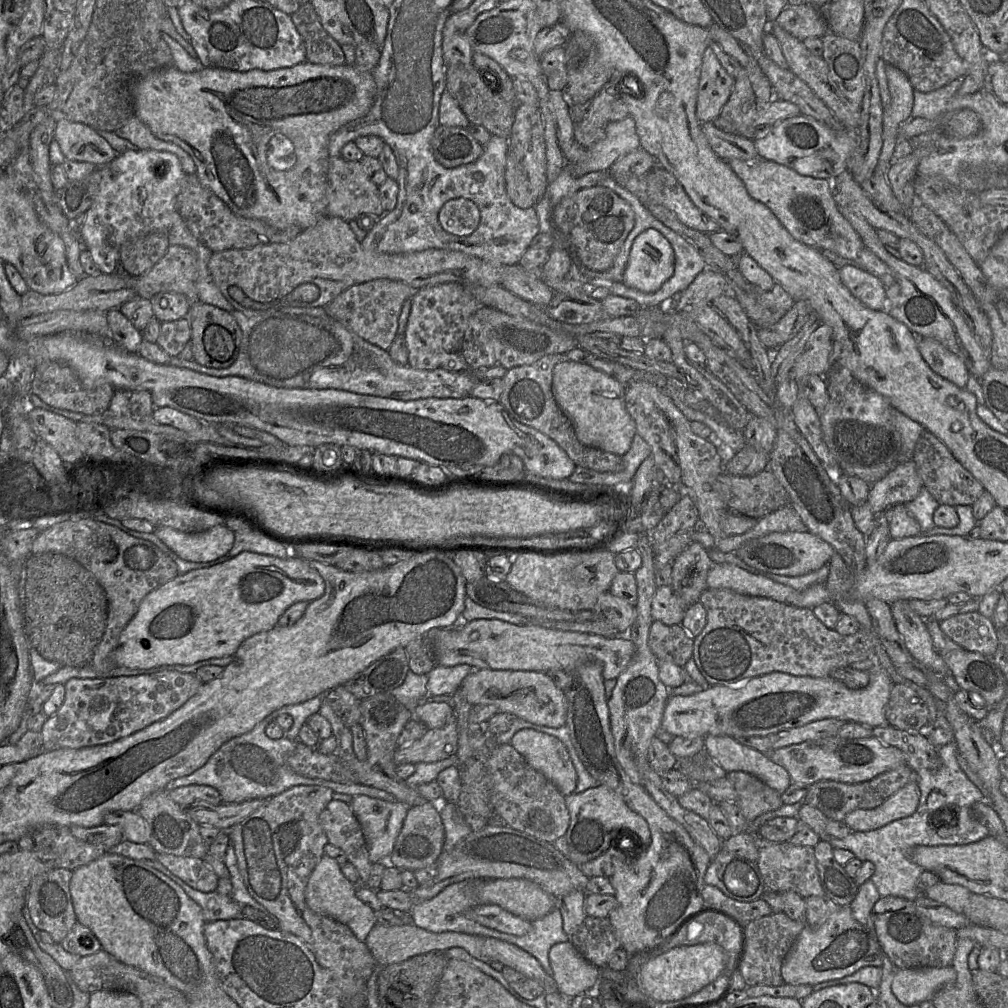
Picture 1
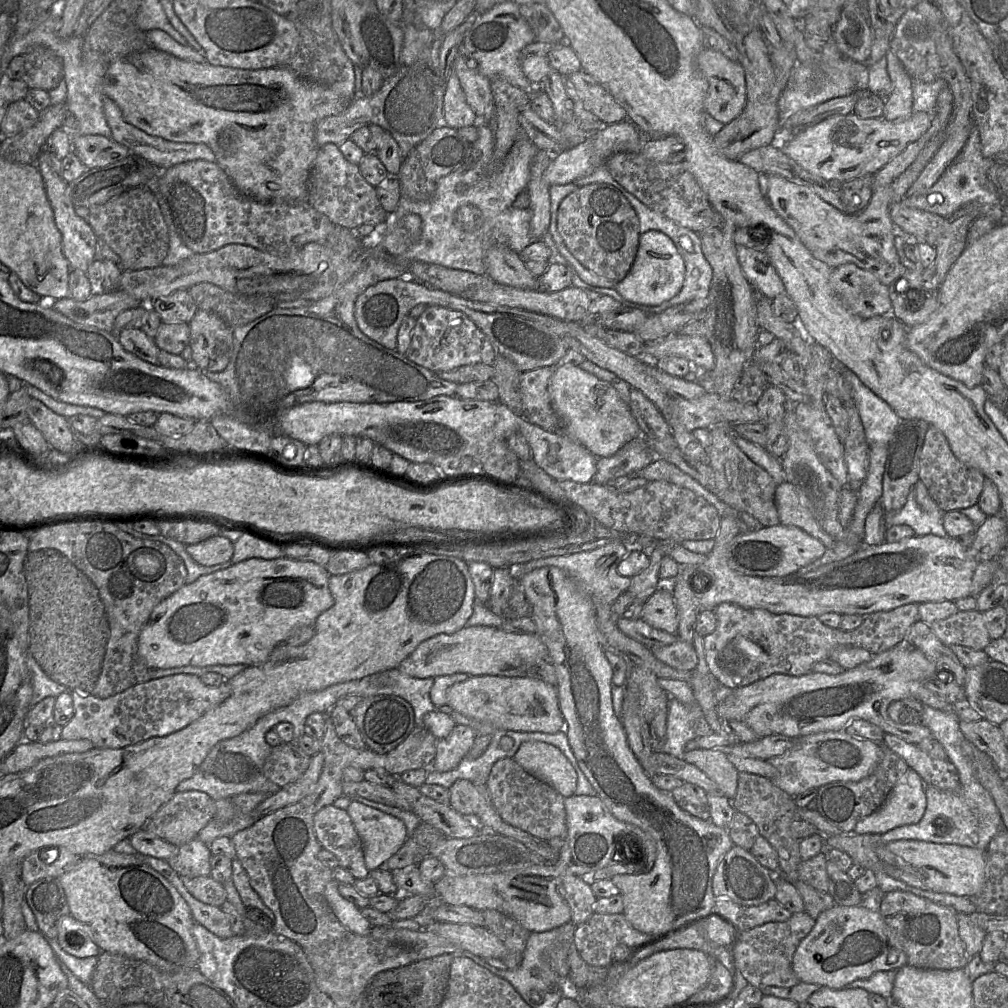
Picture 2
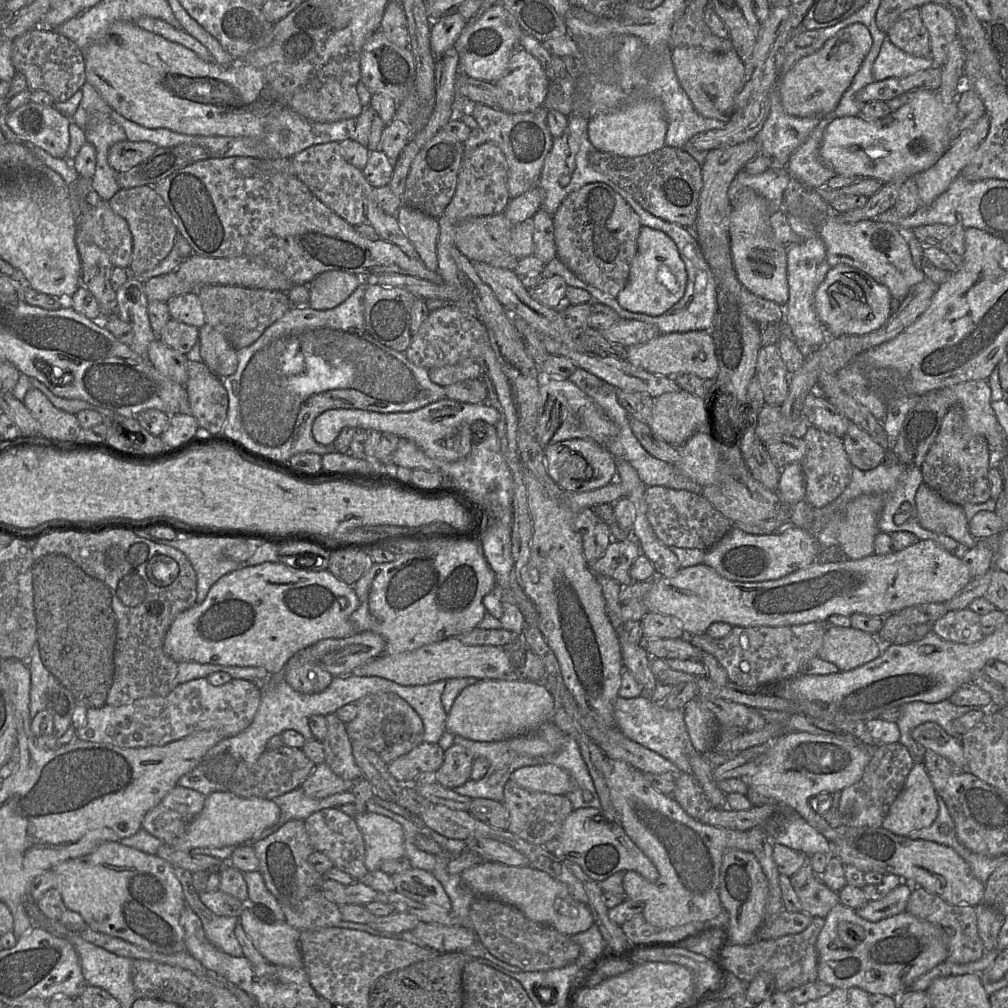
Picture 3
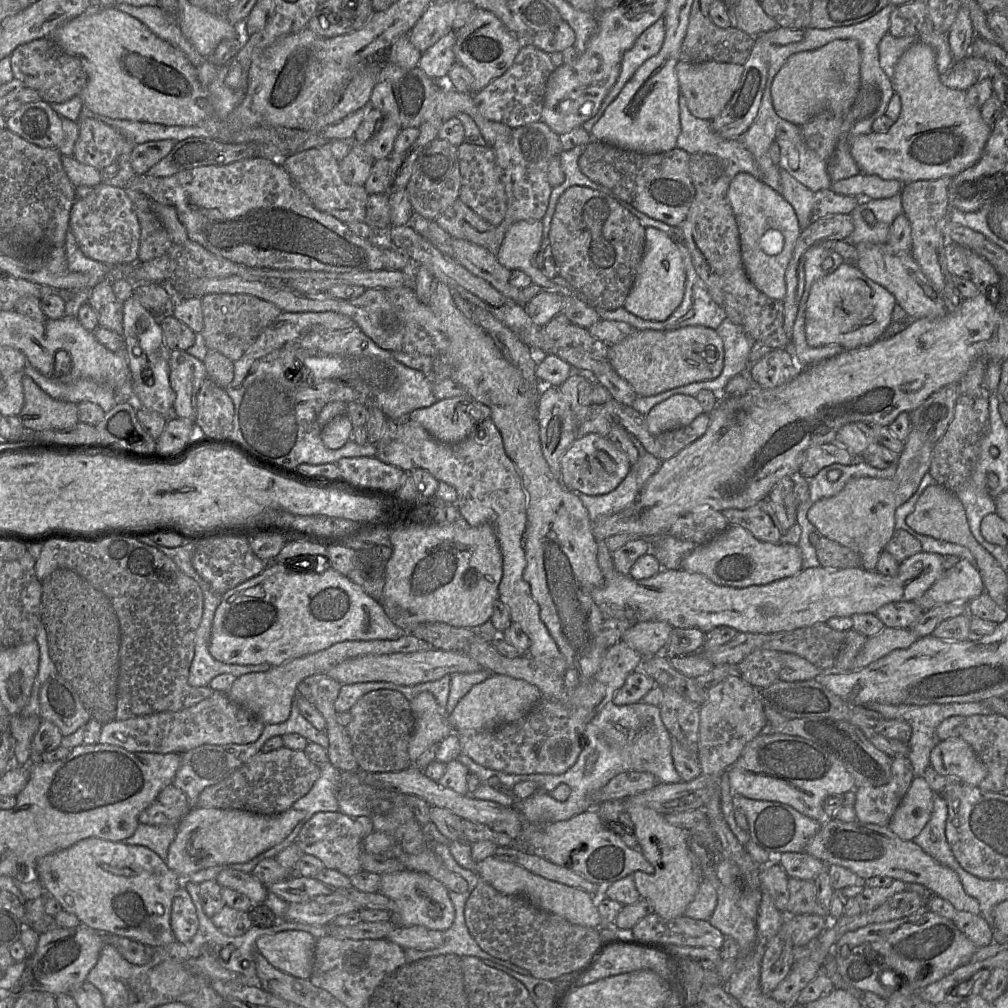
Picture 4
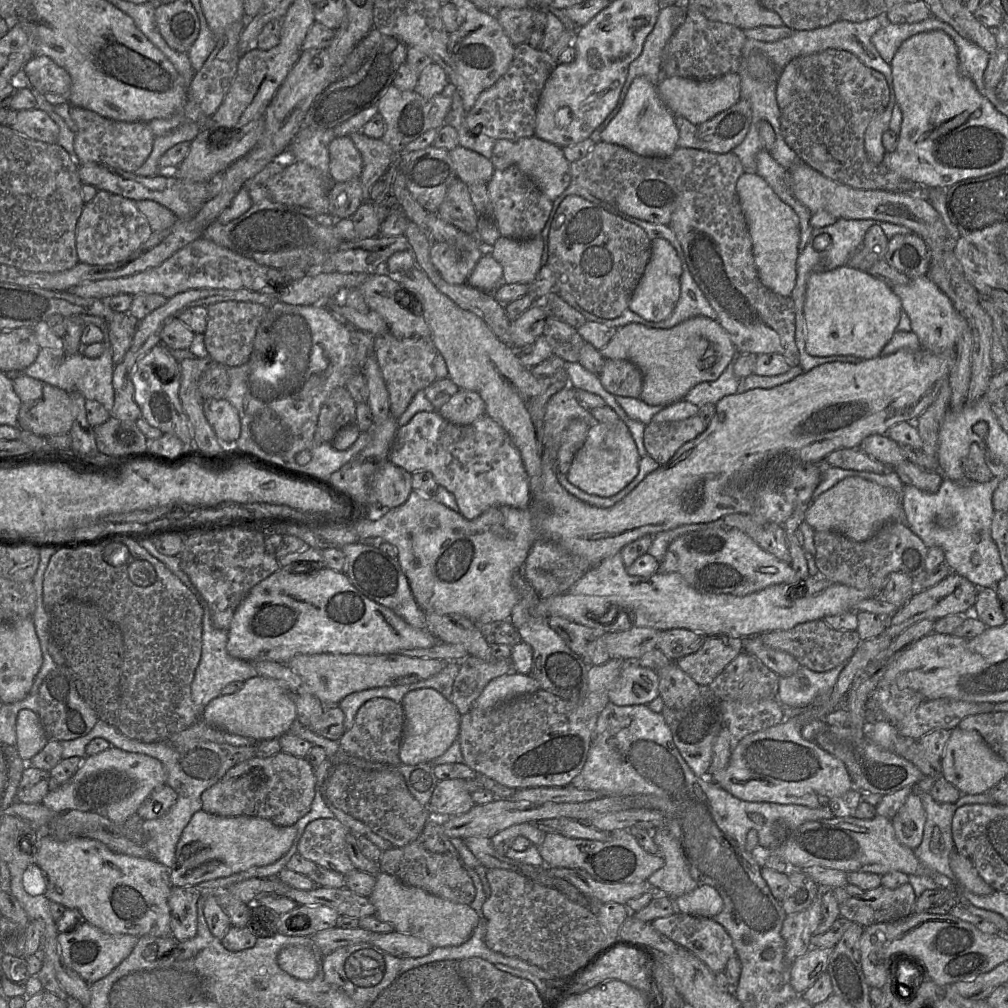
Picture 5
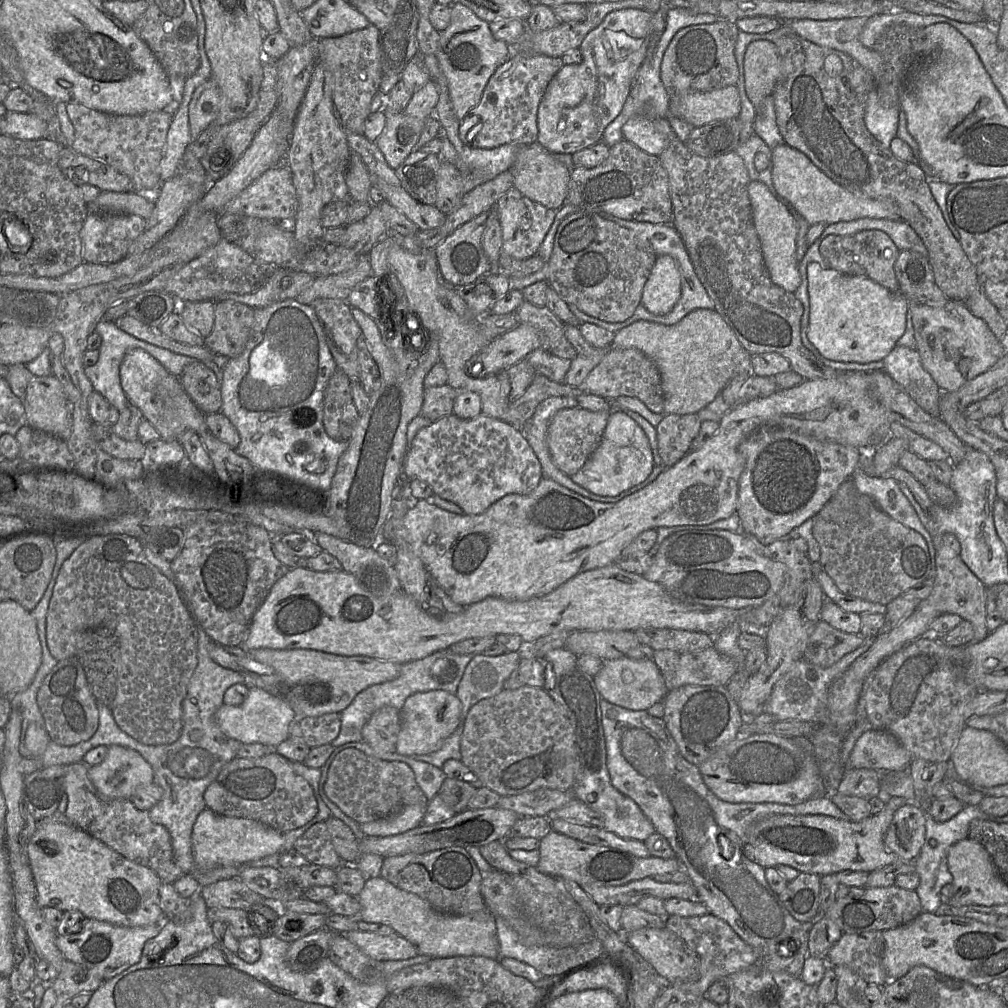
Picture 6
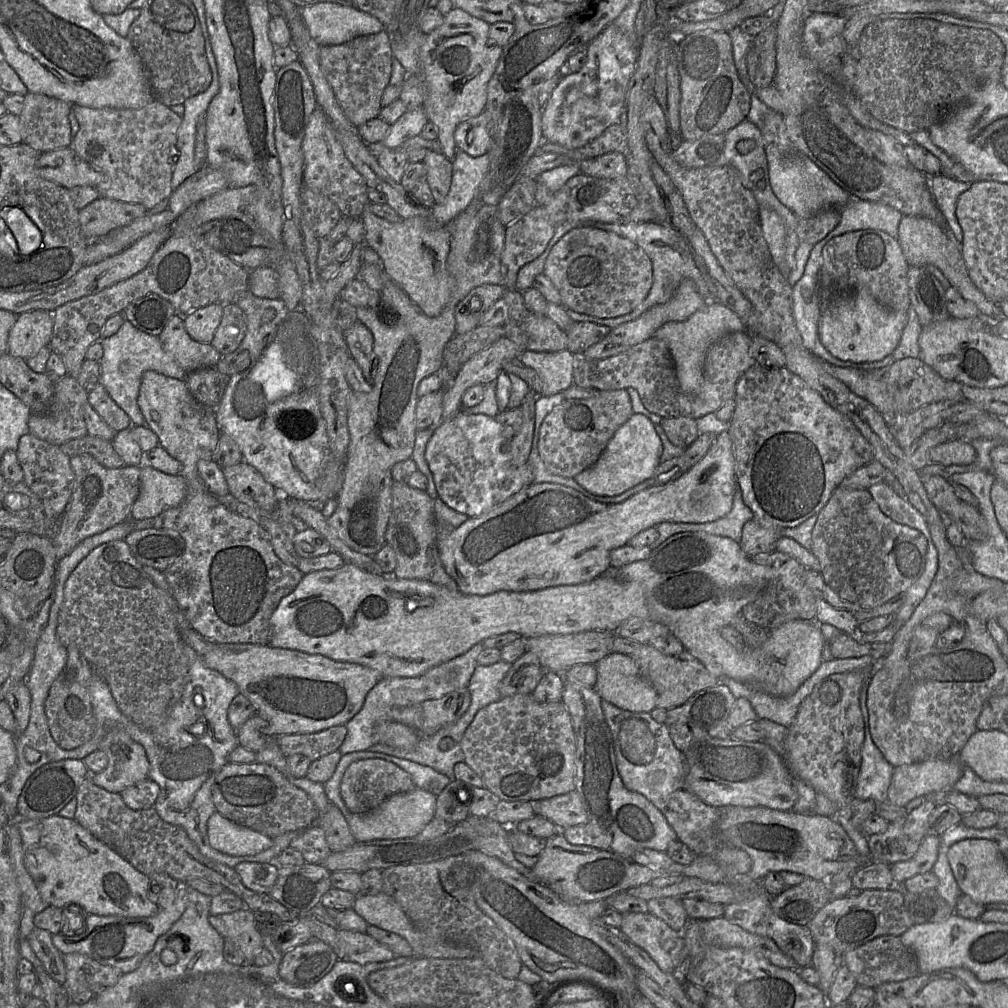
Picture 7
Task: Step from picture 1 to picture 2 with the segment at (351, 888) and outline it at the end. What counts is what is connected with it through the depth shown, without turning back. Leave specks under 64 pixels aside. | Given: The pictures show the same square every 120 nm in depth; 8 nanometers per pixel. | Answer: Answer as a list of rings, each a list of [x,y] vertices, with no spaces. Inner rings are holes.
[[[331,880],[325,887],[325,897],[340,923],[350,932],[371,936],[373,926],[361,914],[361,910],[343,898],[338,891],[339,882]]]

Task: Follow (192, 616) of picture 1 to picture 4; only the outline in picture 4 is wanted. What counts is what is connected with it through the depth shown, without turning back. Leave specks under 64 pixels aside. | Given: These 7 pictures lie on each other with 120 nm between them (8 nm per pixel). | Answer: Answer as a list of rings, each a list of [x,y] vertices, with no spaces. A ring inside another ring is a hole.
[[[274,562],[268,565],[259,575],[239,584],[221,596],[221,601],[215,611],[212,623],[209,652],[213,658],[226,664],[269,664],[271,667],[277,667],[291,660],[302,658],[327,649],[339,642],[358,640],[397,640],[404,635],[406,635],[406,633],[393,624],[387,617],[379,601],[370,597],[361,587],[354,584],[346,576],[343,576],[331,567],[328,570],[325,569],[322,573],[309,573],[302,570],[294,570],[284,564]]]

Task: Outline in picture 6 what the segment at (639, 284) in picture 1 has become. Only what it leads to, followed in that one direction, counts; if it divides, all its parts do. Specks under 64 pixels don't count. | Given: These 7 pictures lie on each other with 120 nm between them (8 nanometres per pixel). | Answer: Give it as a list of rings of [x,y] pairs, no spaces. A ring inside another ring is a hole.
[[[657,255],[644,285],[641,303],[655,315],[667,314],[681,294],[681,278],[676,261],[669,255]]]

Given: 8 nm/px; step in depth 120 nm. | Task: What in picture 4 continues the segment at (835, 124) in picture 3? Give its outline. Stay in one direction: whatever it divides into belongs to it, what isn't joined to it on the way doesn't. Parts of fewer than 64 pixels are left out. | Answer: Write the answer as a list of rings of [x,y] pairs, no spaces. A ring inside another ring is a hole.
[[[924,43],[910,46],[897,61],[891,80],[894,92],[901,100],[897,120],[885,133],[872,131],[861,135],[850,134],[848,138],[851,155],[862,173],[906,184],[918,180],[955,177],[979,160],[992,126],[981,117],[981,109],[968,102],[966,91],[949,88],[941,82],[935,52],[931,46]]]

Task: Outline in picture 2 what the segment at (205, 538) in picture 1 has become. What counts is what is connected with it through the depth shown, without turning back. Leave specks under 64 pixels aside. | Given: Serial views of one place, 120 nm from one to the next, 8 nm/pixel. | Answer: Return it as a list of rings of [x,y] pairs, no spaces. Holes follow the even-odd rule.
[[[217,535],[197,544],[186,545],[186,551],[196,563],[214,566],[232,559],[234,543],[227,536]]]

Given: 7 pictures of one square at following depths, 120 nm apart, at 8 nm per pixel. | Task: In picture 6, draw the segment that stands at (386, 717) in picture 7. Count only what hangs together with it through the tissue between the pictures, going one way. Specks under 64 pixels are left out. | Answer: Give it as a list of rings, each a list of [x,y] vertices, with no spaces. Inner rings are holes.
[[[439,651],[421,660],[402,664],[400,674],[396,679],[364,689],[341,712],[341,729],[331,745],[337,747],[349,742],[362,741],[362,728],[376,710],[384,706],[391,706],[400,711],[405,700],[412,694],[435,690],[456,694],[464,671],[475,655],[477,654],[457,655],[449,651]]]

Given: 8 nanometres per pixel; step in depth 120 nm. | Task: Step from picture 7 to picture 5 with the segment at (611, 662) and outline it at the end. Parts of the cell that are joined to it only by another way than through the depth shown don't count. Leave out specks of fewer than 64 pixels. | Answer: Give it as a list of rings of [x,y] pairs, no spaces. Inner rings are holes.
[[[625,661],[618,679],[609,689],[609,699],[617,706],[648,705],[659,697],[657,672]]]

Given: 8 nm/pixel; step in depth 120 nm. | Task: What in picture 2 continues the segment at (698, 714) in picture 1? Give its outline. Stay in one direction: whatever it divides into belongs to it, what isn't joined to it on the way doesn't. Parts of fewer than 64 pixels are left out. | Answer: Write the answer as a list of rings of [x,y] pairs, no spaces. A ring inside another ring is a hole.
[[[903,644],[877,654],[871,661],[837,675],[814,672],[802,676],[773,674],[747,686],[731,689],[721,696],[716,712],[721,719],[736,720],[746,724],[758,738],[772,734],[801,738],[819,732],[840,731],[845,730],[851,721],[861,719],[879,726],[885,733],[918,745],[923,739],[933,736],[930,729],[917,724],[895,723],[888,715],[888,707],[894,701],[916,697],[918,687],[936,672],[935,664],[921,650]]]

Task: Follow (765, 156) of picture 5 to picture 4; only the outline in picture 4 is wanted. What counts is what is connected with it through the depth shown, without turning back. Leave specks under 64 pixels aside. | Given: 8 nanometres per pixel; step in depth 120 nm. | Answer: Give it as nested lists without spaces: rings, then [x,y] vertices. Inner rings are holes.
[[[779,168],[781,195],[795,209],[801,231],[813,221],[814,193],[788,171]]]

